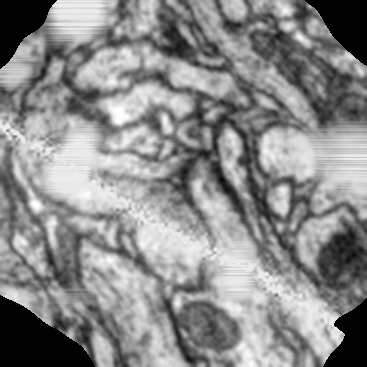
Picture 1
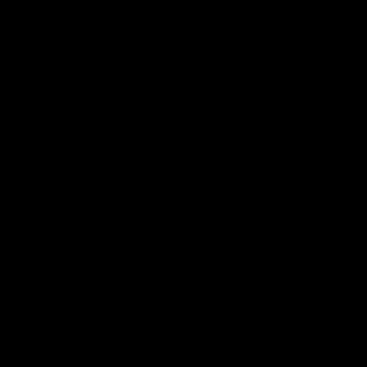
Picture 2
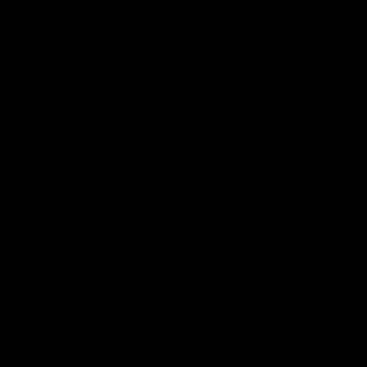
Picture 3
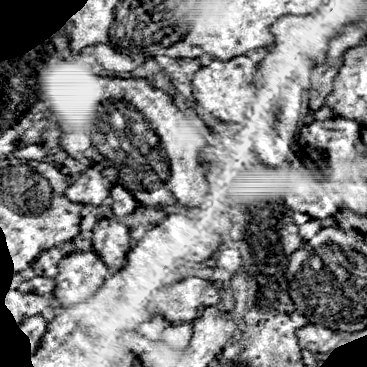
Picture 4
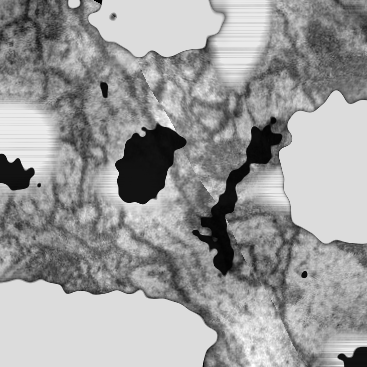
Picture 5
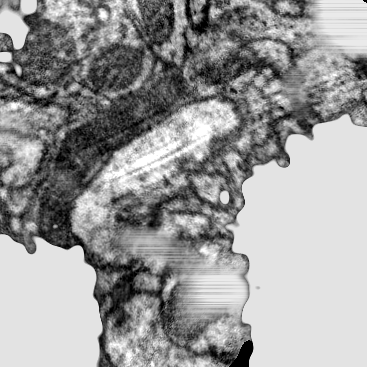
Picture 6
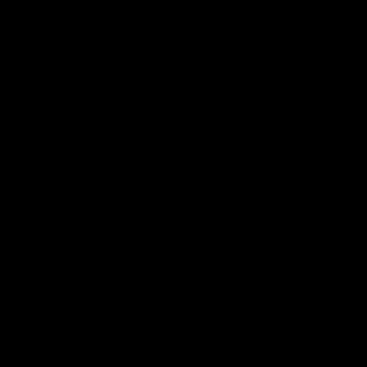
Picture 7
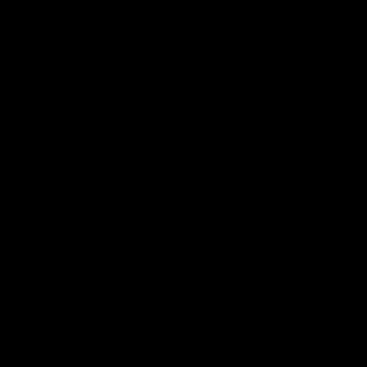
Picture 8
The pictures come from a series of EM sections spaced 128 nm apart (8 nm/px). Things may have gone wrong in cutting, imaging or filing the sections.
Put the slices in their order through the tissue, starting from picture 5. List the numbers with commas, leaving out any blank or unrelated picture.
5, 4, 6, 1

